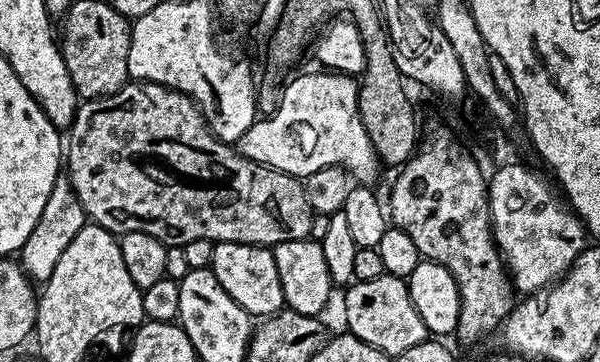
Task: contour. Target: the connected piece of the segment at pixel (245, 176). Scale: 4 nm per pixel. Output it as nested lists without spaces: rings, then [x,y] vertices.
[[[131,81],[122,85],[116,93],[110,93],[104,97],[93,97],[80,104],[65,137],[65,176],[71,180],[73,191],[77,191],[81,207],[86,211],[88,218],[94,224],[116,235],[129,231],[145,231],[145,235],[153,235],[153,239],[163,242],[166,246],[185,246],[197,239],[205,239],[212,243],[236,241],[246,245],[274,247],[281,241],[305,241],[311,237],[313,210],[307,198],[304,182],[300,178],[271,169],[268,165],[259,165],[243,157],[235,145],[226,145],[224,141],[218,141],[207,128],[203,112],[191,98],[178,93],[168,85],[158,85],[152,81]]]

